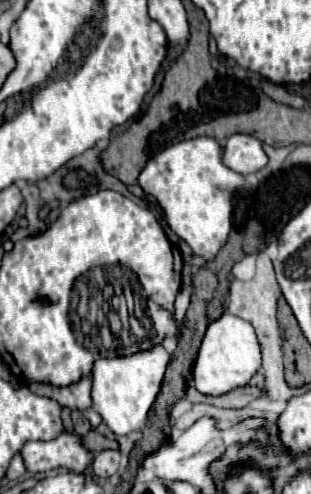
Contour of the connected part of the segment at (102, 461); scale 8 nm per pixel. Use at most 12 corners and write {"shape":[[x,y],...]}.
{"shape":[[100,451],[94,457],[96,477],[118,473],[120,451]]}

